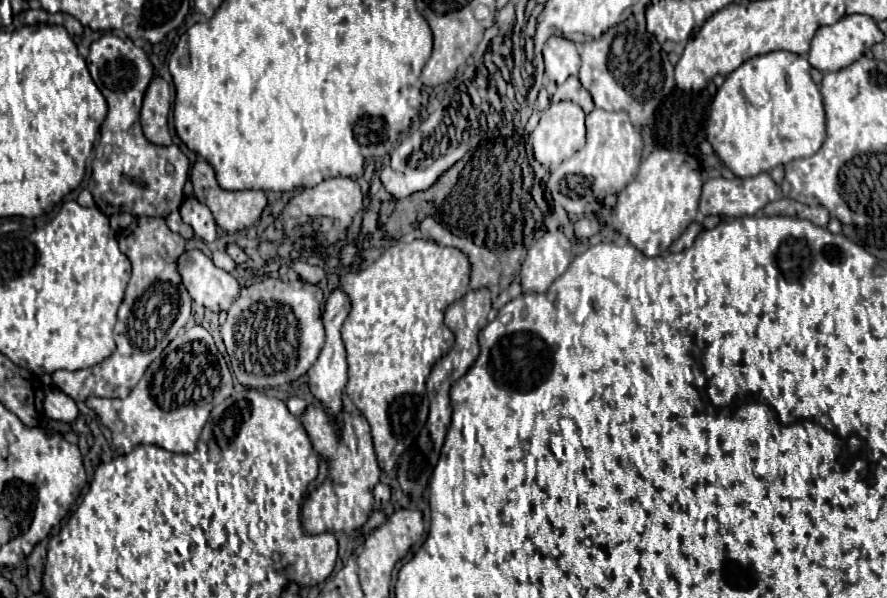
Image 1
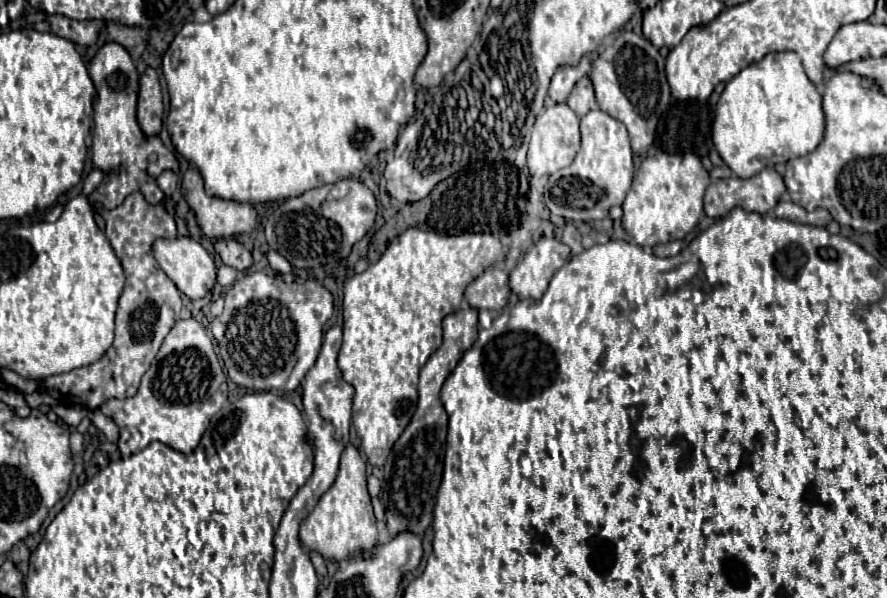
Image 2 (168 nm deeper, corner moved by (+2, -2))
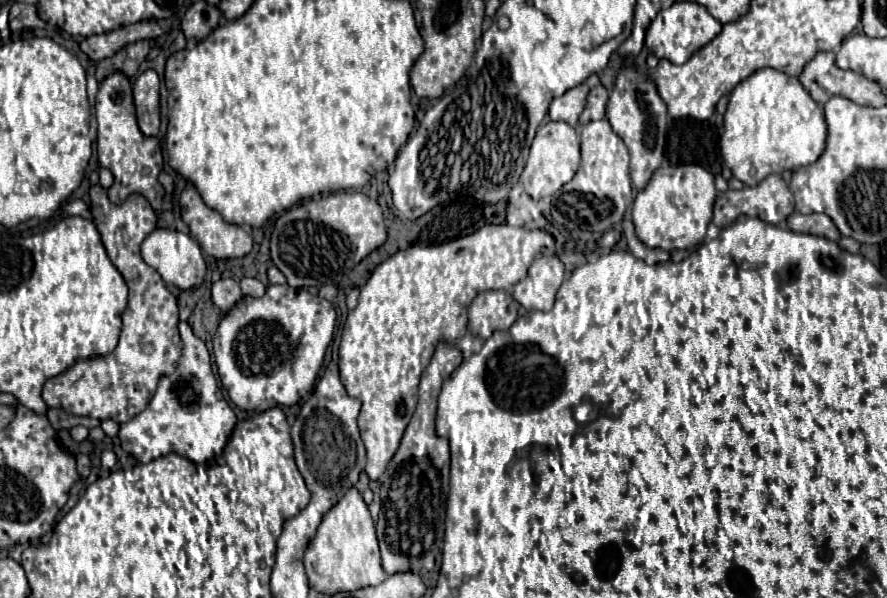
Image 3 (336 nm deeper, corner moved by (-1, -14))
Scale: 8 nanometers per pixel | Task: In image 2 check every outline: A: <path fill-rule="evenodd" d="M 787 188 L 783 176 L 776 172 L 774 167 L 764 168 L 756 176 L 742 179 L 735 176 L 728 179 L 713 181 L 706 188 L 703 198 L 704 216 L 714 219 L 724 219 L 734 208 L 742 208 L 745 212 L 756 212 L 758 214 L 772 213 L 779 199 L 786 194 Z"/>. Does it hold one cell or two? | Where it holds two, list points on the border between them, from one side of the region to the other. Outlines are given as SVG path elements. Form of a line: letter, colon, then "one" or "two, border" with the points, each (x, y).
A: one

